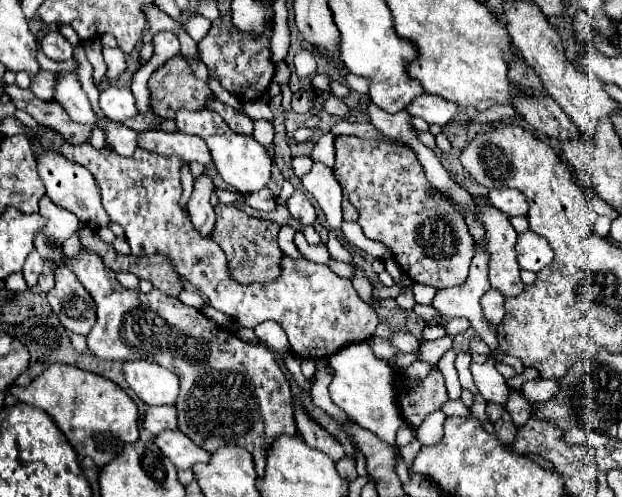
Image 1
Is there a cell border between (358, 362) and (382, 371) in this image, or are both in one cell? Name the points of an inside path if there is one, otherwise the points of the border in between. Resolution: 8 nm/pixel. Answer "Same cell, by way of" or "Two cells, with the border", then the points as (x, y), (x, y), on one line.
Same cell, by way of (375, 367)

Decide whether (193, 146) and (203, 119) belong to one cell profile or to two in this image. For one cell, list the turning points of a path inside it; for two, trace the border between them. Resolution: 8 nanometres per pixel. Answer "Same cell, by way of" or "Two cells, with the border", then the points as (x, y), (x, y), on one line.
Two cells, with the border (178, 130), (201, 136), (208, 145), (212, 161)

